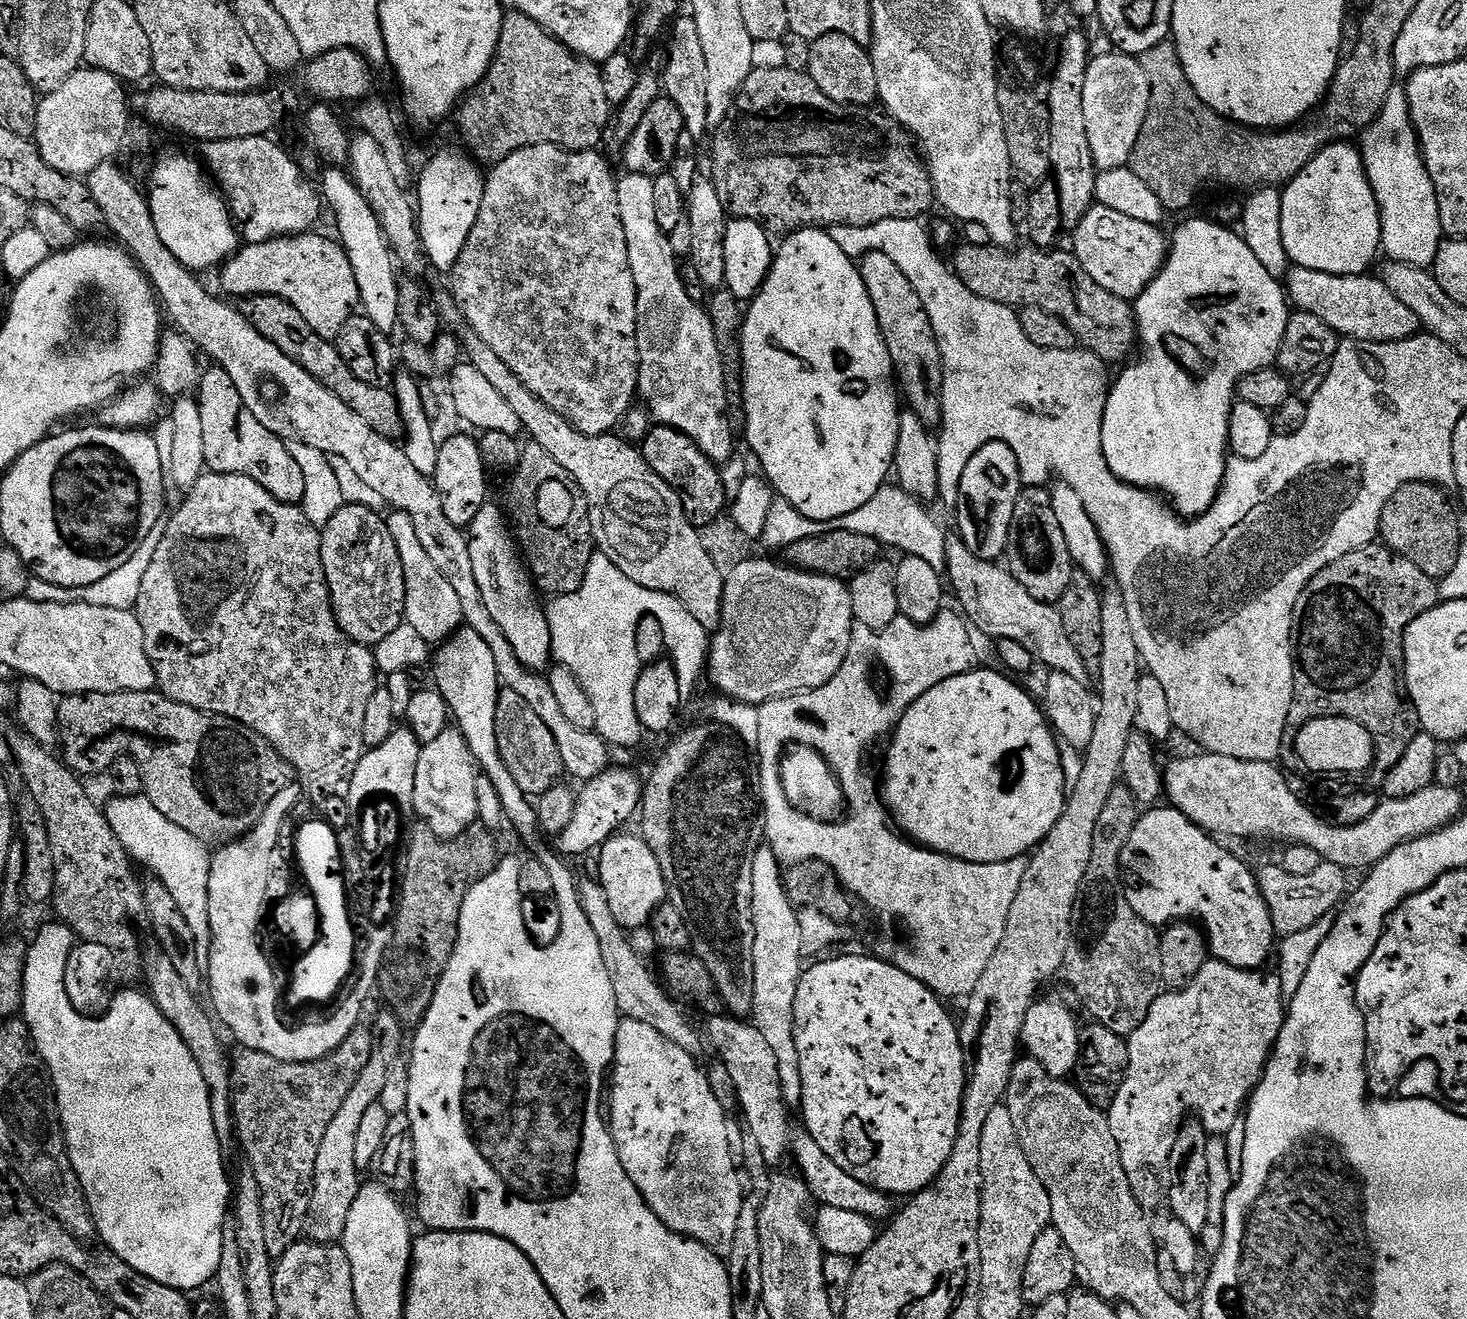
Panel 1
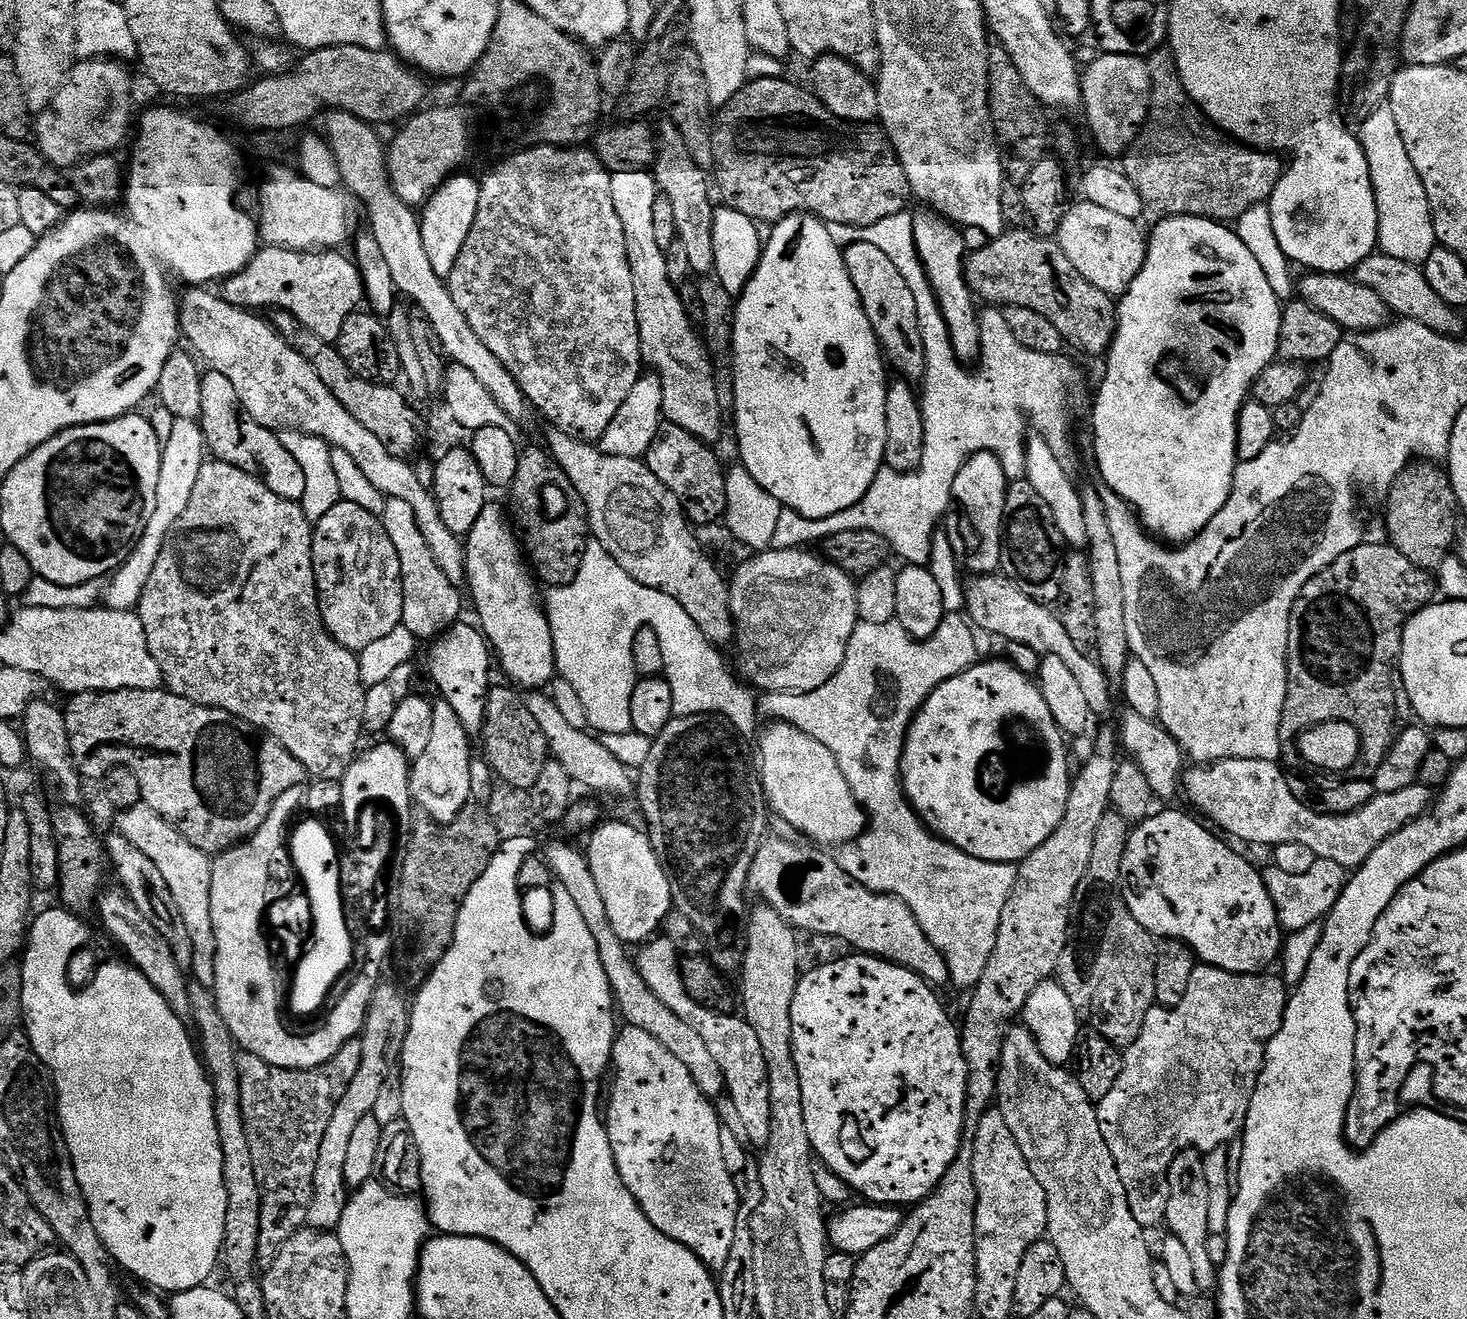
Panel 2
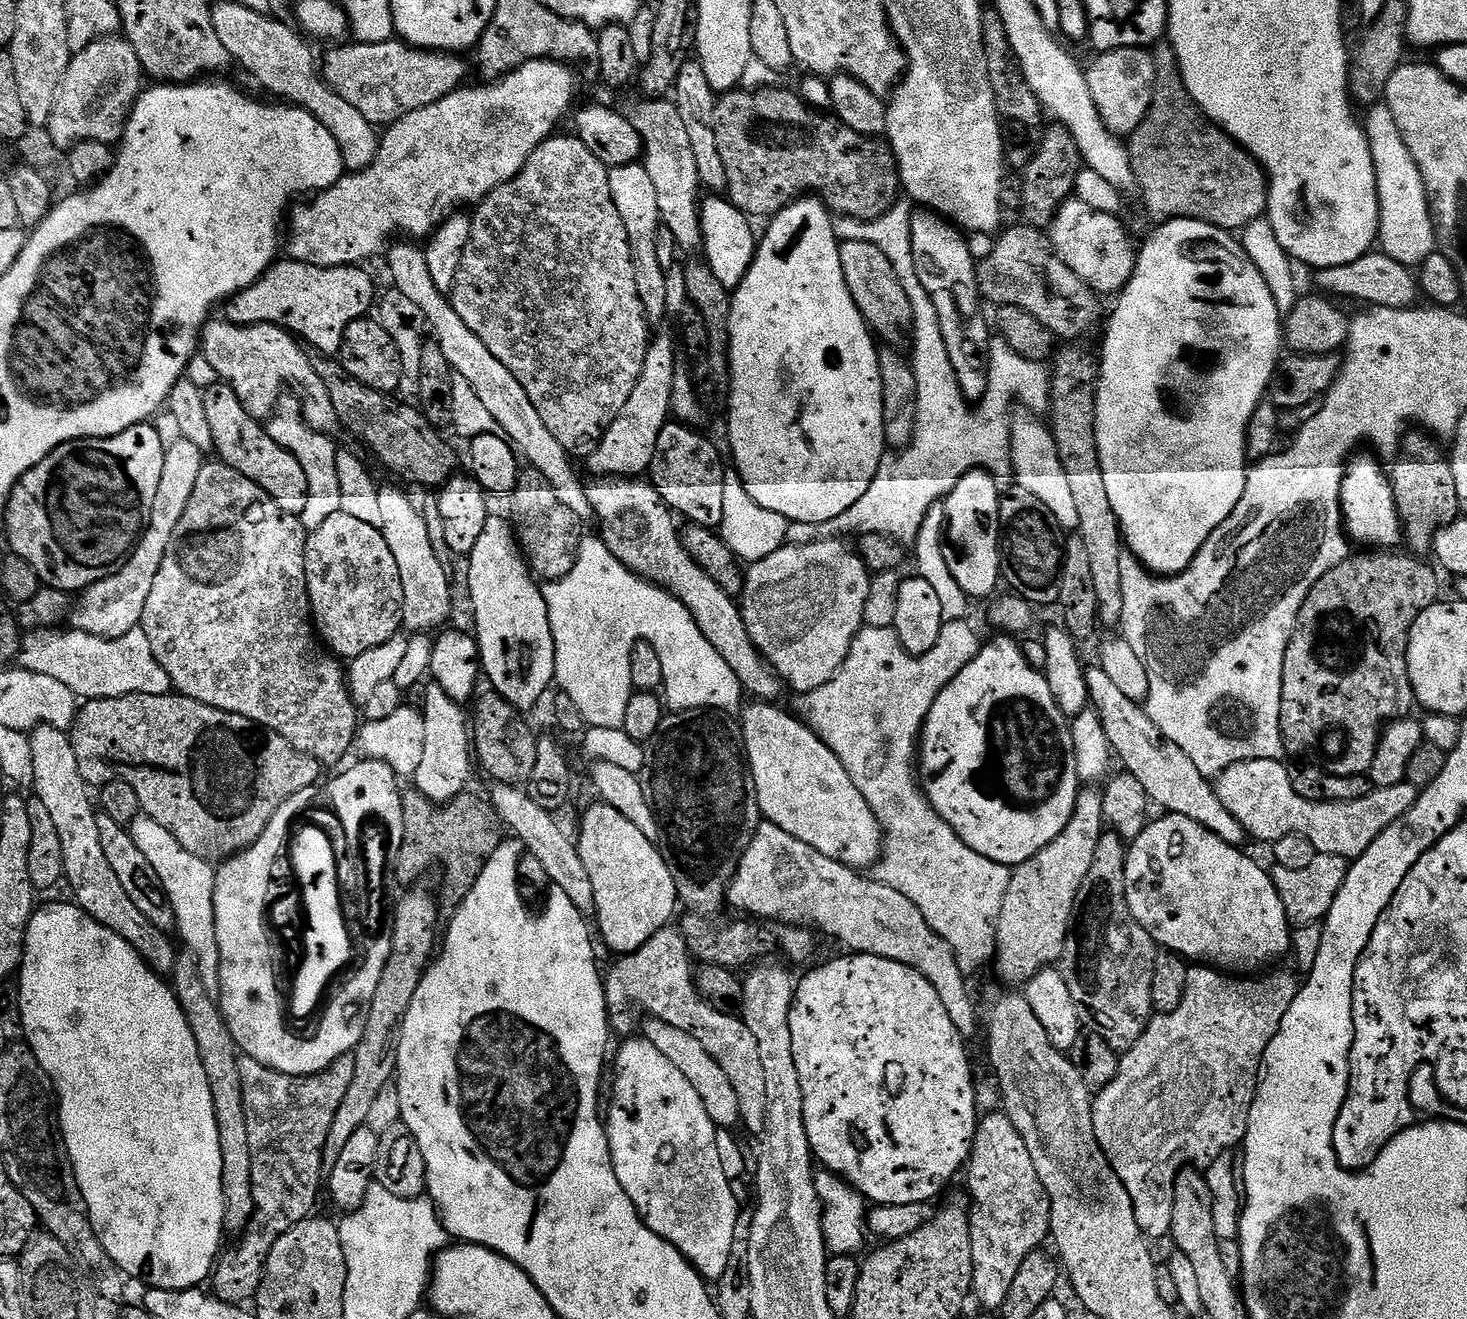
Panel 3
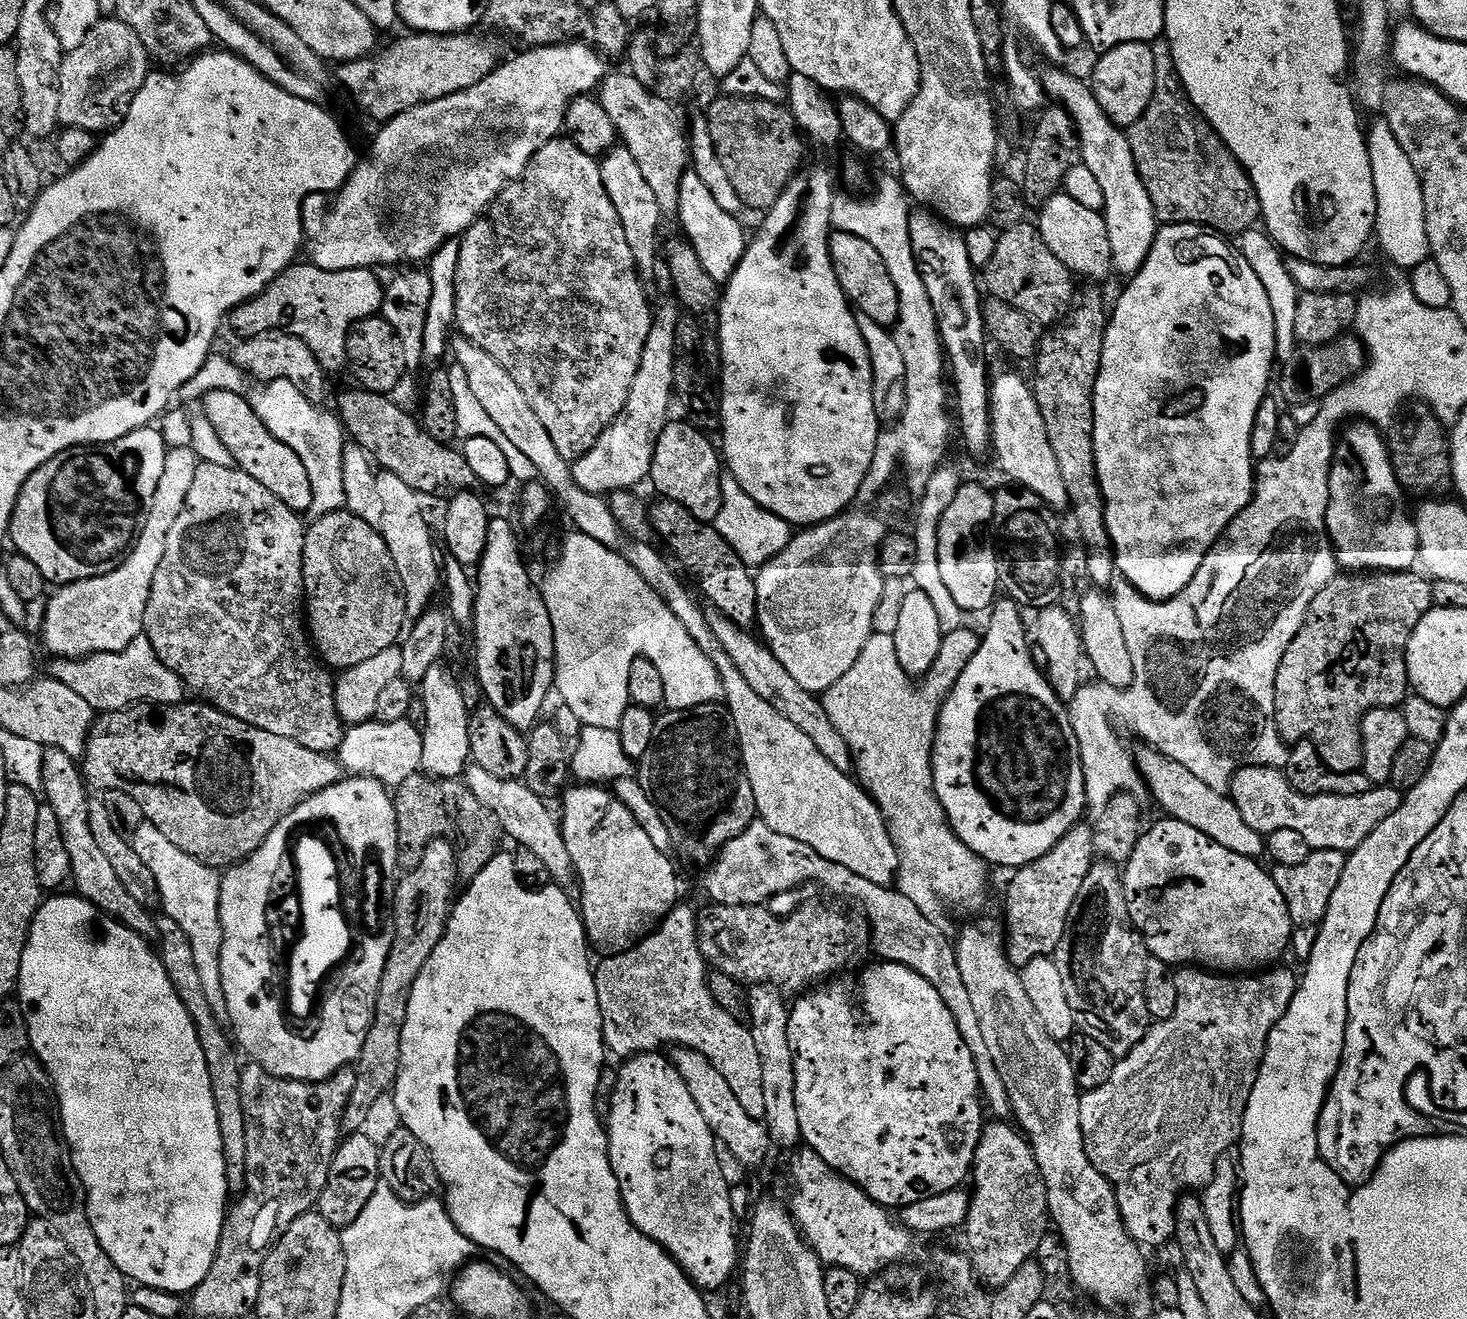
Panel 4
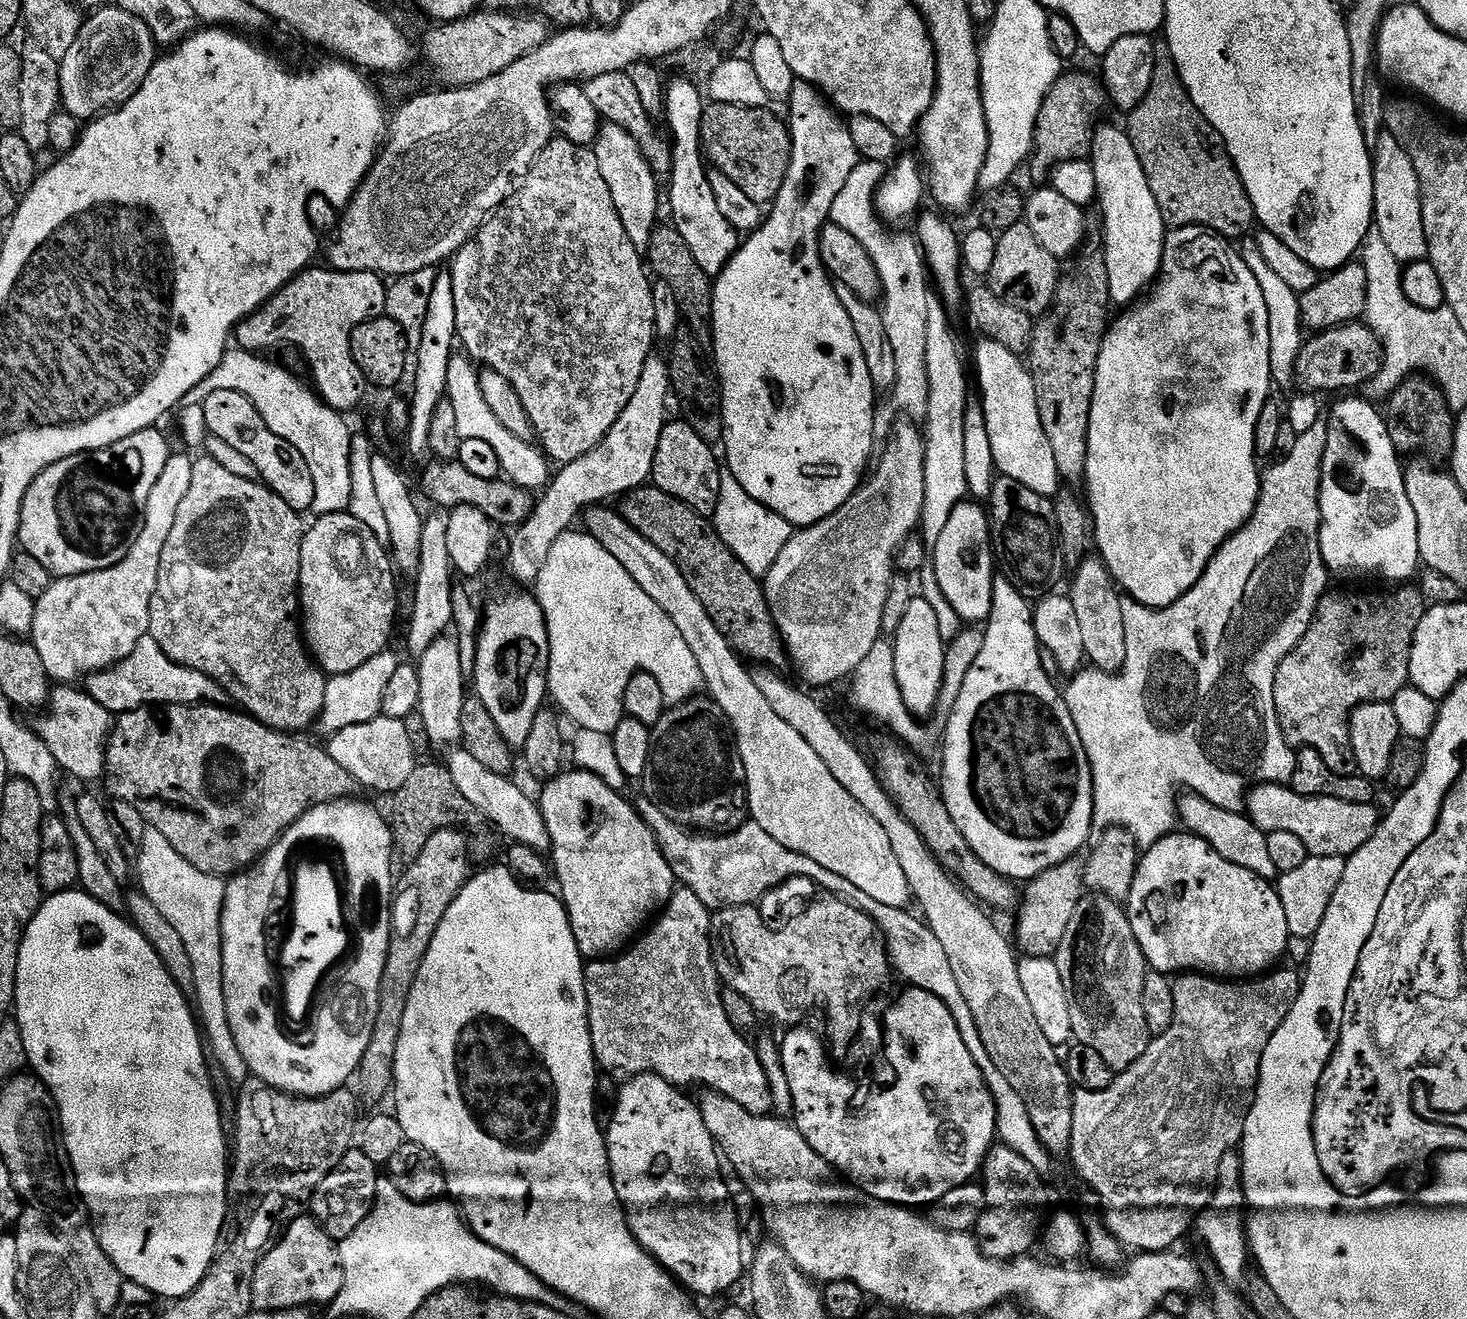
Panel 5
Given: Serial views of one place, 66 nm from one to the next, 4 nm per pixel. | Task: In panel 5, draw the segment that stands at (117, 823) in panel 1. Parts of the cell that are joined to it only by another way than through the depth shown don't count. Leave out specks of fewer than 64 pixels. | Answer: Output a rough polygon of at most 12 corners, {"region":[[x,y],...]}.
{"region":[[151,826],[135,858],[145,892],[182,937],[210,1052],[249,1079],[222,982],[225,881]]}

